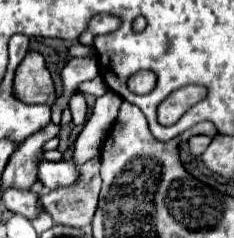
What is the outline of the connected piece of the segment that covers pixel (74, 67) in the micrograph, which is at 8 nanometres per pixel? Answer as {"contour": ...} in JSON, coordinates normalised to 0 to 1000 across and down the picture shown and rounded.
{"contour":[[[299,244],[265,294],[291,294],[291,303],[265,303],[274,311],[274,328],[265,328],[274,378],[265,378],[265,403],[248,403],[231,445],[222,445],[222,513],[239,513],[239,521],[256,521],[265,462],[291,454],[291,429],[299,429],[325,361],[342,345],[406,328],[427,303],[419,261],[402,261],[393,244]]]}

